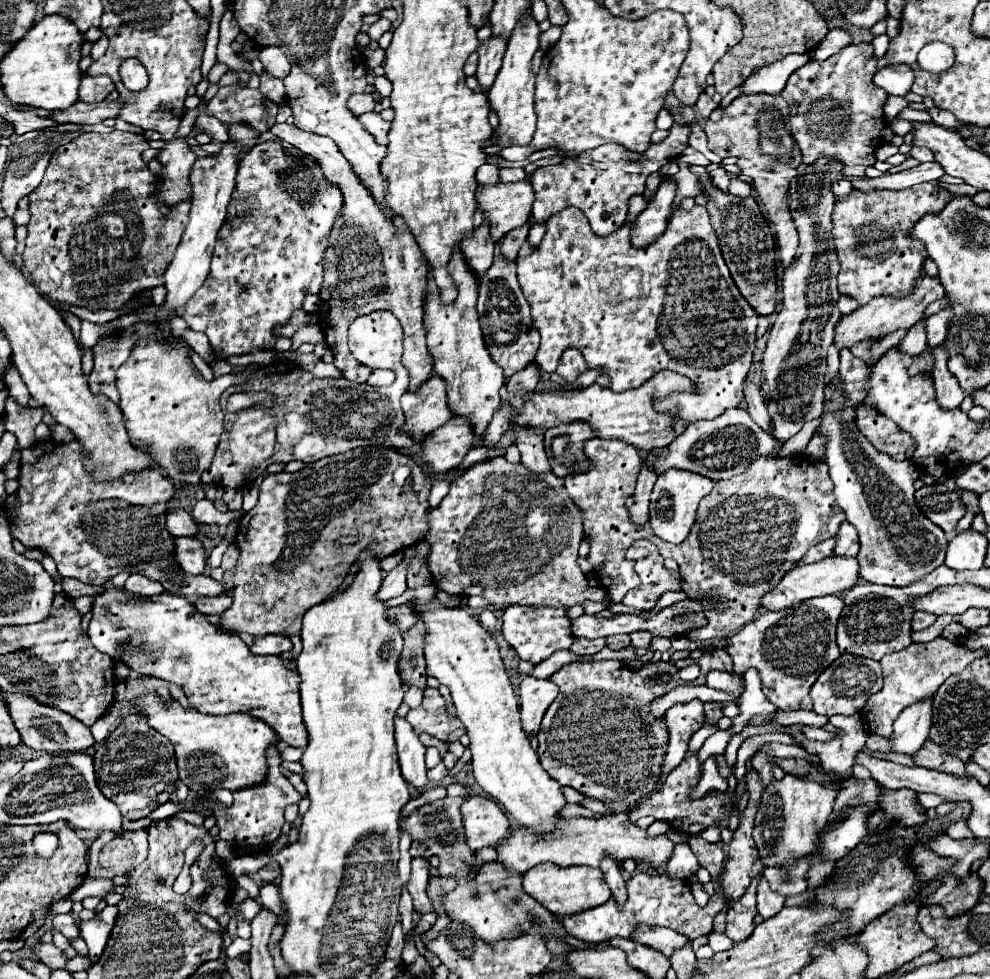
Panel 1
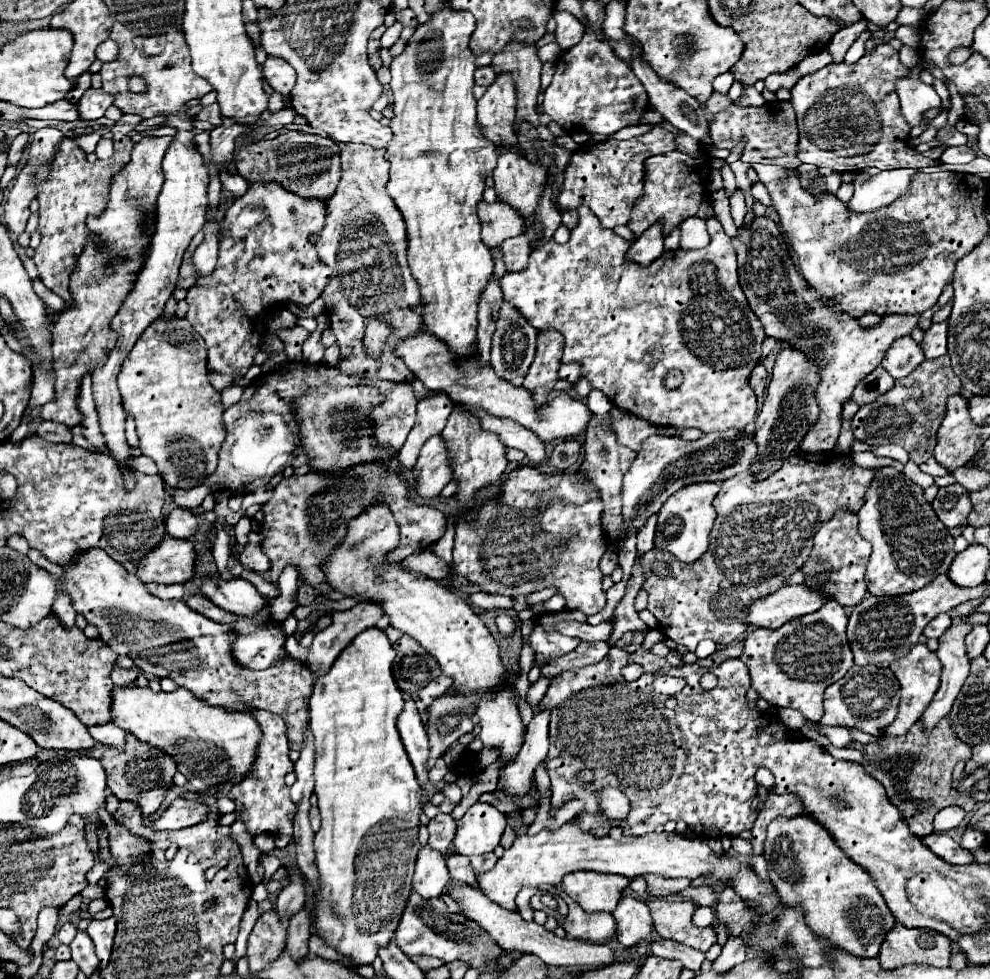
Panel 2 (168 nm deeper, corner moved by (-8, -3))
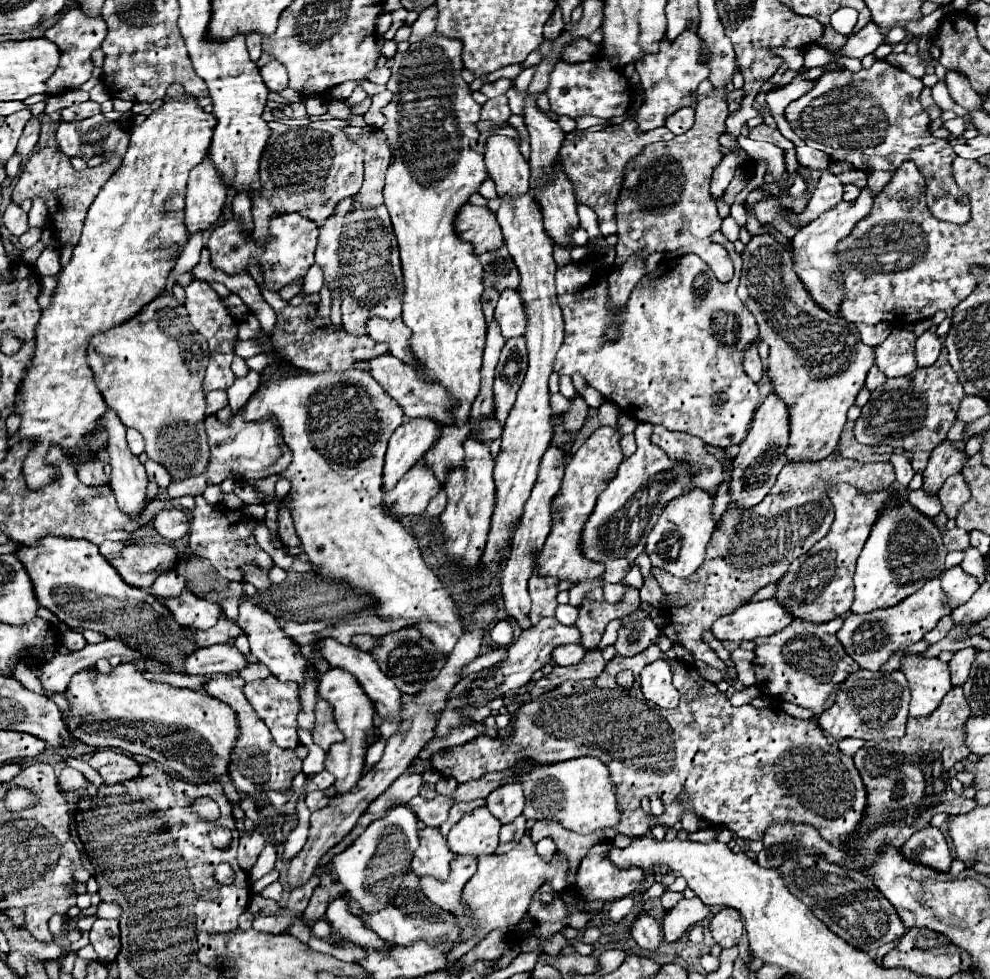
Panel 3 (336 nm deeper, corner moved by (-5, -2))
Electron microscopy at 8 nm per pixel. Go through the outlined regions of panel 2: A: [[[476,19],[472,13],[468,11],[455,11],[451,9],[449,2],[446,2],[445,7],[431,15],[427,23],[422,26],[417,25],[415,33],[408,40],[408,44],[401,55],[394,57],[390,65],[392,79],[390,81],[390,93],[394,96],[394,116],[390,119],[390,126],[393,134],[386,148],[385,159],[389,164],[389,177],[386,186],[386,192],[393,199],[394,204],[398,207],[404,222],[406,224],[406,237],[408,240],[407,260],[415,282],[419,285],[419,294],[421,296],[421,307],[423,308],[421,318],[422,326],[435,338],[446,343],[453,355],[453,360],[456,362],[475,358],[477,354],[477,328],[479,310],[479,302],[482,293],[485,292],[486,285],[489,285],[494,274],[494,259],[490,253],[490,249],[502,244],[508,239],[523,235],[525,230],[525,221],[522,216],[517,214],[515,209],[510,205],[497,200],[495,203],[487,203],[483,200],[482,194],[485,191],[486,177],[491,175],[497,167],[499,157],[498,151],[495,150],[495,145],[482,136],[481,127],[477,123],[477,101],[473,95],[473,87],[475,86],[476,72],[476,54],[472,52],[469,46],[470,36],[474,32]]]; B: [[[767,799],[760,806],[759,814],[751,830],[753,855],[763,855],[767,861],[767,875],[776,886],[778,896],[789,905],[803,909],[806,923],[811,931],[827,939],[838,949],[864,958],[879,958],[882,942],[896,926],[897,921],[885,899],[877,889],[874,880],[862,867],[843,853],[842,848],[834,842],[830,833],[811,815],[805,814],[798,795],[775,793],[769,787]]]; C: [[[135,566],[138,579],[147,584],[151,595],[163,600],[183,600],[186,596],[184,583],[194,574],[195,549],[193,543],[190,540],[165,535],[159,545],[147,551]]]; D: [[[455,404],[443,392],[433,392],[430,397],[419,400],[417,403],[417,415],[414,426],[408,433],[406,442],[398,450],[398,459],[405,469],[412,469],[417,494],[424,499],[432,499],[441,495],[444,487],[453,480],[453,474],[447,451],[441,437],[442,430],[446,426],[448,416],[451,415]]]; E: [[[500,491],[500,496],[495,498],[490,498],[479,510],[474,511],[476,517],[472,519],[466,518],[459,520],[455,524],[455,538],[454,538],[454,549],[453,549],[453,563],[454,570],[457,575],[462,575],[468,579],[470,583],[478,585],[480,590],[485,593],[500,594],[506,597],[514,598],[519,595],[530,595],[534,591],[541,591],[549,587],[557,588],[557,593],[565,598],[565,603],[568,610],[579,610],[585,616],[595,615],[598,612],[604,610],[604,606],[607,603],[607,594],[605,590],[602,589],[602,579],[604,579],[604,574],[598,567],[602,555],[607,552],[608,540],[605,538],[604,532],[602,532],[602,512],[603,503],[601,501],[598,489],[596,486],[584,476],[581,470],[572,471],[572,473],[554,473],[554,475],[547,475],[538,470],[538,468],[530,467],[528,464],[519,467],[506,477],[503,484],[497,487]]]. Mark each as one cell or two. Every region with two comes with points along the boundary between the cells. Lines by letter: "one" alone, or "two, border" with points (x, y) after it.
A: two, border (482, 200), (477, 203), (476, 215), (480, 226), (481, 241), (489, 249)
B: two, border (804, 813), (793, 817), (775, 818), (766, 829), (763, 854)
C: two, border (147, 584), (149, 582), (181, 582), (183, 584)
D: two, border (440, 435), (435, 434), (421, 447), (412, 468)
E: one

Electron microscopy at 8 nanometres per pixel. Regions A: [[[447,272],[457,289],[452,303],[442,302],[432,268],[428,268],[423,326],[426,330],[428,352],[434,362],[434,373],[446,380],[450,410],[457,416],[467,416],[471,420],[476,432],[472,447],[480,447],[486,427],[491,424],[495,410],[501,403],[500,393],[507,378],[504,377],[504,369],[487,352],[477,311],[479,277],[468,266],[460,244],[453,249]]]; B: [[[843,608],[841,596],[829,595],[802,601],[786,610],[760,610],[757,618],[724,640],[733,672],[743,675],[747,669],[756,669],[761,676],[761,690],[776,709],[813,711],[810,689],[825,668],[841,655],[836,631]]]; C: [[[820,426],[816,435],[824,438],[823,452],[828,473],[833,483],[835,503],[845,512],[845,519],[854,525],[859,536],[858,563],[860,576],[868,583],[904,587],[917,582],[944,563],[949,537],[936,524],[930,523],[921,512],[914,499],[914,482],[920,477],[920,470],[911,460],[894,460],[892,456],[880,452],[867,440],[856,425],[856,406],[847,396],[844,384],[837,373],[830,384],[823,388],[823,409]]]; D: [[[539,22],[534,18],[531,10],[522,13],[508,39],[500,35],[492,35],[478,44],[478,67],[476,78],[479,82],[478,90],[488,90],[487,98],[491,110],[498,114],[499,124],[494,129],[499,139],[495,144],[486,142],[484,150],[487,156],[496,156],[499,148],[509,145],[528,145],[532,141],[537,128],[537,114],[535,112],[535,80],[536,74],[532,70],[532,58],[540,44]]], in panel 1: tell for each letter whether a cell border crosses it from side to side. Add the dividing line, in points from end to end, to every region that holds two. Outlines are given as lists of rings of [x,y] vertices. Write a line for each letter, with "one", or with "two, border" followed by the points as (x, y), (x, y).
A: one
B: one
C: one
D: two, border (507, 39), (501, 65), (488, 90)

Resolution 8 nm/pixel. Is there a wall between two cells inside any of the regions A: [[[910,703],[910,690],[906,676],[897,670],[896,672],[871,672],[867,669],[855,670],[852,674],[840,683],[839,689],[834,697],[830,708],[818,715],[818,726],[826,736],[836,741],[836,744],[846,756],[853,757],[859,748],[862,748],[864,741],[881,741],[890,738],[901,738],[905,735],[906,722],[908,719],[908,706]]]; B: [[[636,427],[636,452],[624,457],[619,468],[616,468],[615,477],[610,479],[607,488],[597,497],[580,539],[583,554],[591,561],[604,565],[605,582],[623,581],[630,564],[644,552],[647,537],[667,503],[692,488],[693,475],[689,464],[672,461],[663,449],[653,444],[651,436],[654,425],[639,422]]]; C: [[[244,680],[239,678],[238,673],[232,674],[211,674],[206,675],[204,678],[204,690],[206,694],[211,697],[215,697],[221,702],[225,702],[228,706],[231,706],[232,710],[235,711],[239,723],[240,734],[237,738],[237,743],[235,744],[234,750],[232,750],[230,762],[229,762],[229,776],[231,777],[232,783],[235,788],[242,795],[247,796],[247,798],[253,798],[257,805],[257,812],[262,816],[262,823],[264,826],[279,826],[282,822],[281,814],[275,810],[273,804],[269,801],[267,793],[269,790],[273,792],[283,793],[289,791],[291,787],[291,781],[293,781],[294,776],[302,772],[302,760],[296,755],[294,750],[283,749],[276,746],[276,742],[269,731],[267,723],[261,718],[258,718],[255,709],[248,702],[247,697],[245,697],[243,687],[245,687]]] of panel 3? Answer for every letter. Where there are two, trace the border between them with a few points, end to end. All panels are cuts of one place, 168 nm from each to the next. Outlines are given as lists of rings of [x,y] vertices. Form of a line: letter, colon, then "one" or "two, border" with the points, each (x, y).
A: two, border (864, 740), (862, 738), (842, 737), (836, 741)
B: one
C: one

